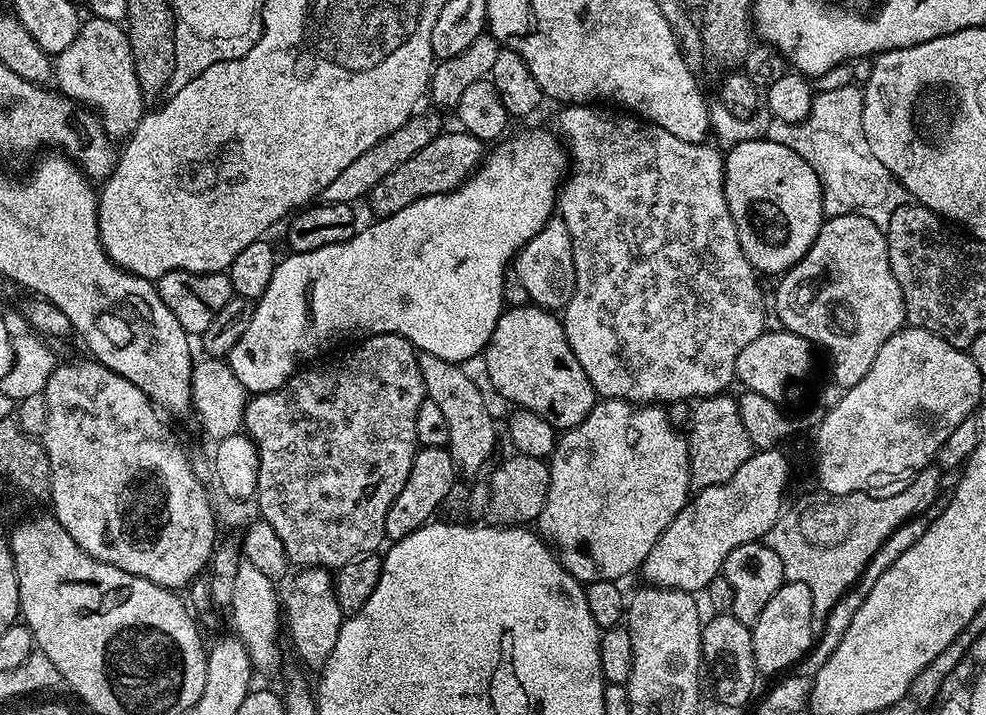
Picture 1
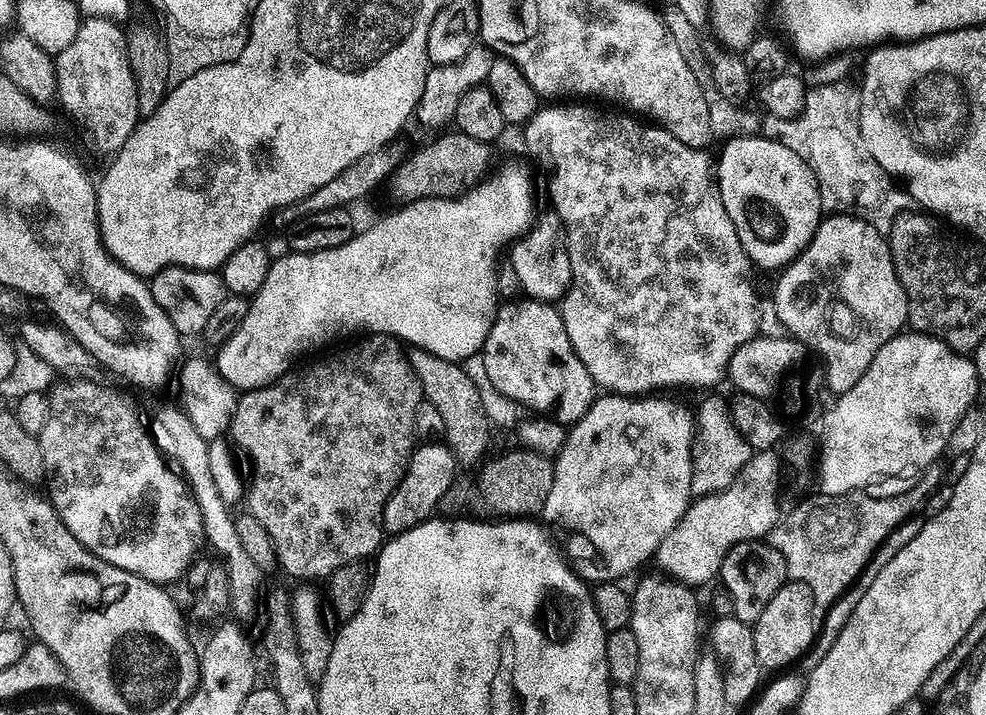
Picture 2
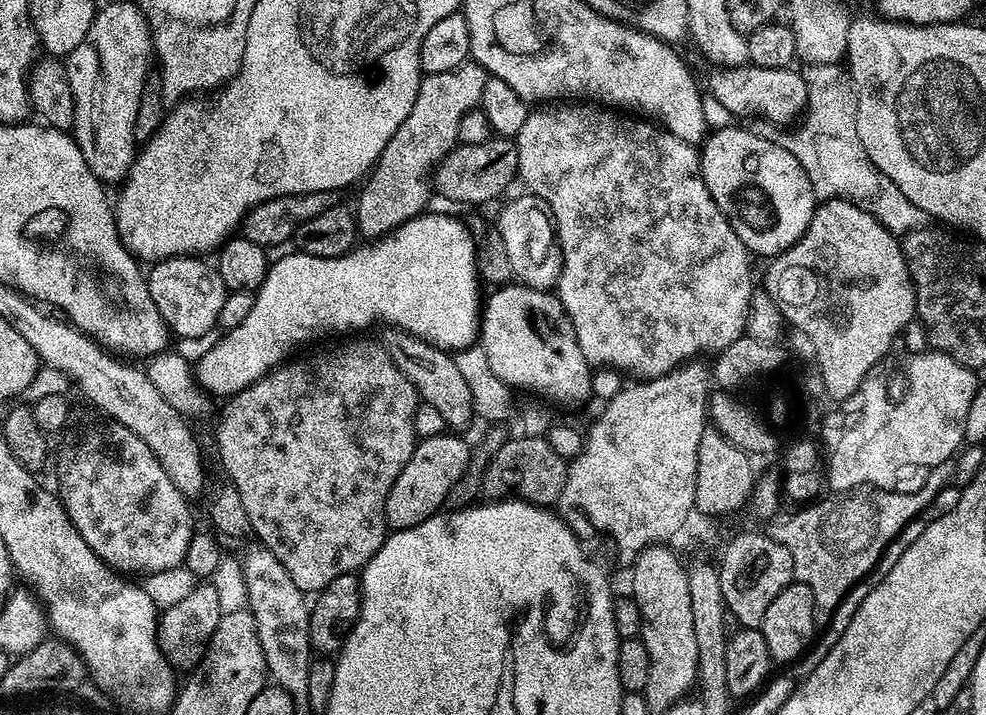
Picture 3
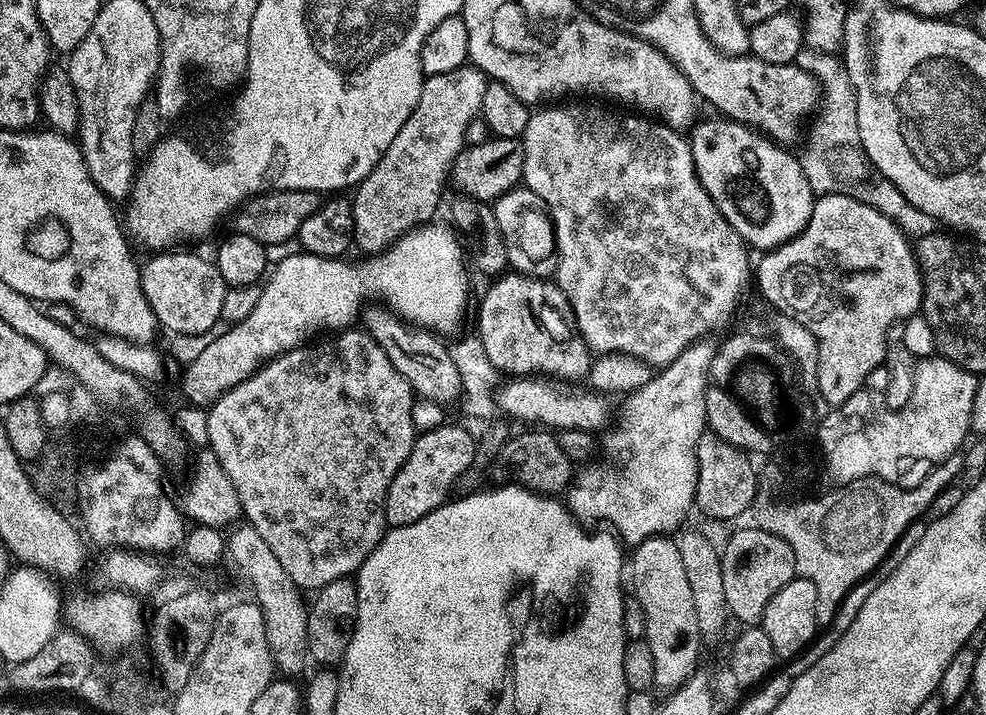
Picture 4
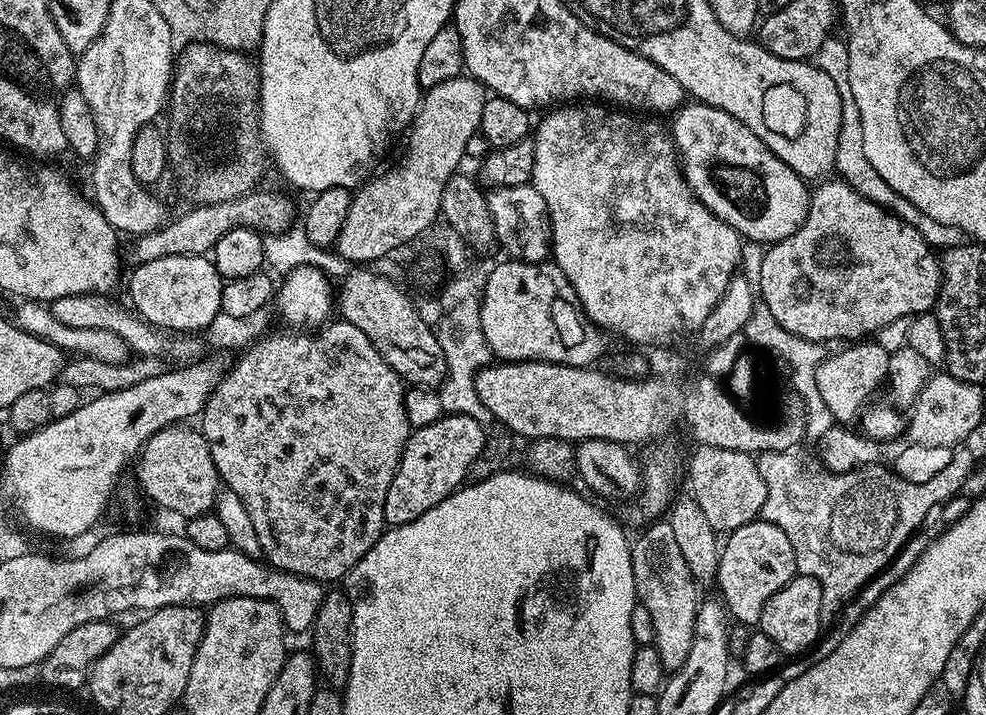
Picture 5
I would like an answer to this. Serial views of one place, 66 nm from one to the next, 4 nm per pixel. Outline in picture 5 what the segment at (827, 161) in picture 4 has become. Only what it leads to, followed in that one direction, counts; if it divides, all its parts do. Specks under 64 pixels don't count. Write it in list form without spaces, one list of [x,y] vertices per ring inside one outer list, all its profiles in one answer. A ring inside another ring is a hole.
[[[843,39],[824,40],[815,54],[814,63],[823,72],[830,74],[830,78],[834,78],[834,86],[838,86],[838,94],[842,100],[842,126],[836,147],[835,175],[839,179],[845,180],[855,192],[862,194],[862,198],[870,198],[870,202],[888,209],[898,218],[902,218],[902,222],[914,226],[914,230],[918,230],[918,234],[922,234],[922,238],[926,238],[926,242],[932,249],[943,250],[969,243],[969,236],[961,228],[934,222],[934,218],[930,218],[930,214],[922,214],[922,210],[918,210],[918,206],[914,206],[914,202],[906,202],[906,198],[902,198],[902,194],[898,194],[894,190],[894,186],[890,186],[890,182],[886,182],[886,178],[882,178],[882,174],[878,174],[878,170],[874,170],[874,166],[870,166],[870,158],[866,158],[866,150],[862,150],[862,122],[858,114],[858,106],[854,102],[854,94],[850,94],[847,43]]]

